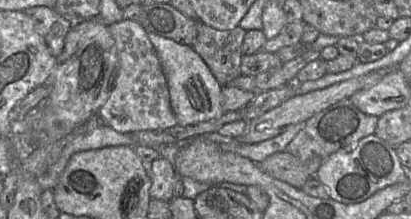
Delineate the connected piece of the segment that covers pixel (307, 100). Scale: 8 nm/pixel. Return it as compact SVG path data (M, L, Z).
M381 68L358 77L335 83L324 89L311 91L305 94L295 95L294 97L286 100L279 106L265 112L259 117L256 117L251 121L246 121L246 131L243 135L239 137L239 139L243 143L254 144L274 138L279 134L285 132L291 126L300 122L305 122L310 117L335 104L336 102L342 99L350 98L351 95L353 95L355 92L377 84L384 76L392 72L394 69L395 68Z

